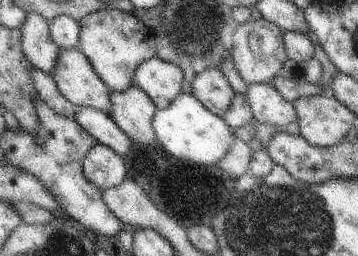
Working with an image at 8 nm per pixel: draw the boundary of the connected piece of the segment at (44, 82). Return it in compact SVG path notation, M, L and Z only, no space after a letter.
M31 66L31 79L36 93L53 111L66 118L74 118L79 106L74 106L64 95L61 95L51 75Z

